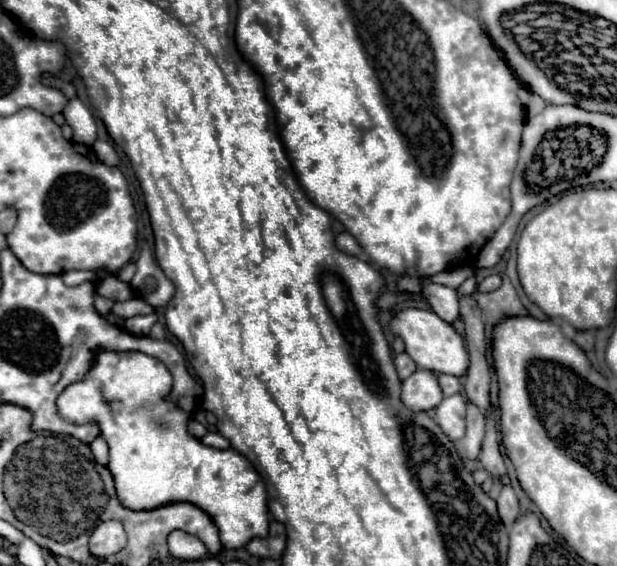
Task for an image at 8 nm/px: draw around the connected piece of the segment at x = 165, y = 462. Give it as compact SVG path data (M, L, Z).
M101 352L97 354L89 376L83 382L75 382L61 392L57 408L59 414L73 424L91 420L99 424L101 436L109 444L107 468L115 478L117 496L123 506L131 510L153 510L169 502L191 502L211 516L211 520L219 528L219 538L225 548L245 548L253 538L267 538L267 494L255 466L251 466L251 462L247 462L243 454L231 448L209 448L193 438L187 432L189 414L185 414L177 404L165 400L169 390L171 374L161 360L143 352Z

